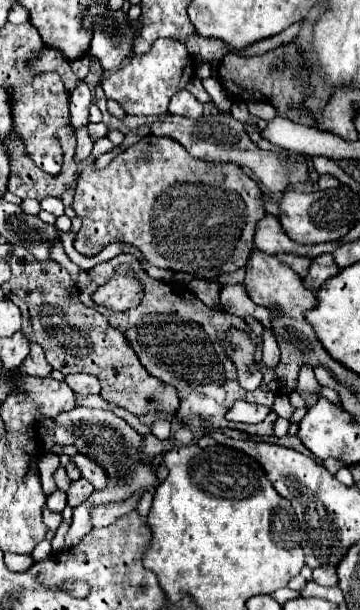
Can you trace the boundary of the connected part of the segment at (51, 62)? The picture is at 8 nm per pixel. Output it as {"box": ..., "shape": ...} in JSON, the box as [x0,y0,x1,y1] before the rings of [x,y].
{"box":[30,47,78,91],"shape":[[[44,47],[40,57],[32,59],[30,65],[32,65],[32,69],[36,73],[40,73],[40,71],[56,71],[56,73],[60,73],[60,77],[64,79],[64,85],[66,85],[68,91],[72,91],[76,87],[76,83],[78,83],[78,77],[72,73],[68,61],[64,61],[64,57],[56,49]]]}

